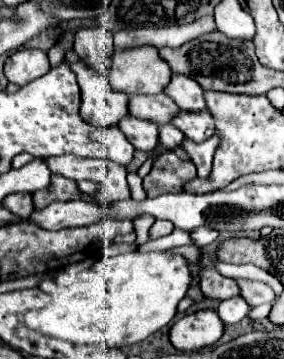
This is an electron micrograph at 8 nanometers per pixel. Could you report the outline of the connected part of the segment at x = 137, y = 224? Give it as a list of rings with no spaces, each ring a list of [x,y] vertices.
[[[143,215],[133,221],[136,232],[136,243],[142,245],[150,240],[149,229],[155,219],[150,215]]]

